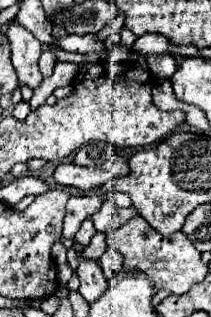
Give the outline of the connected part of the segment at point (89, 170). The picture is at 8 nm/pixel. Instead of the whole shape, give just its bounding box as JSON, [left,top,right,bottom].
[54,157,128,191]

